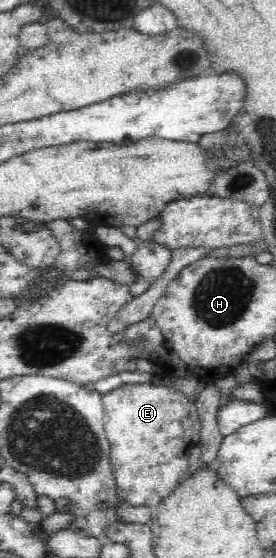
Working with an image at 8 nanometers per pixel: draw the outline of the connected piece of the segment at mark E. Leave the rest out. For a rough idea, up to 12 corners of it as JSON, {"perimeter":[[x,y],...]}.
{"perimeter":[[163,384],[102,395],[120,502],[152,510],[199,444],[196,403]]}

